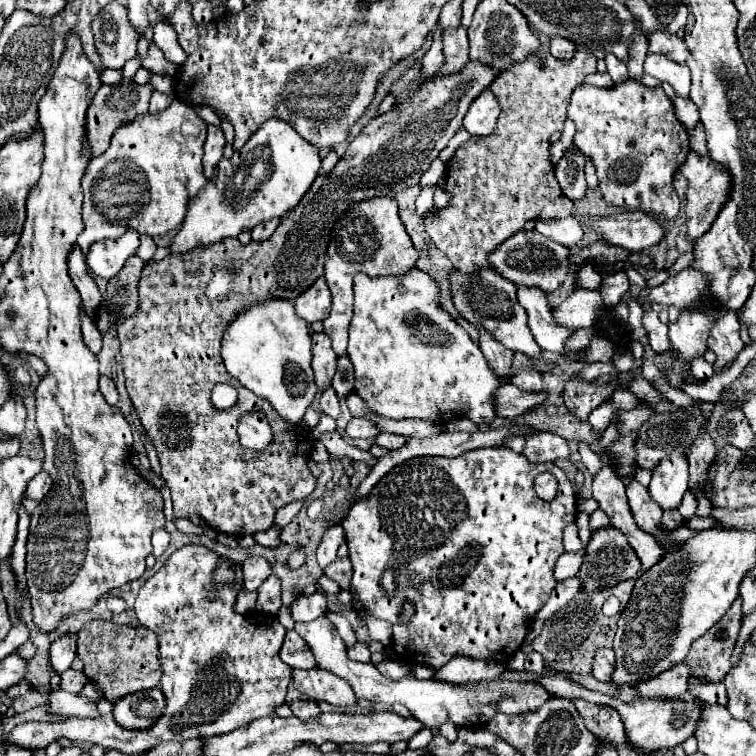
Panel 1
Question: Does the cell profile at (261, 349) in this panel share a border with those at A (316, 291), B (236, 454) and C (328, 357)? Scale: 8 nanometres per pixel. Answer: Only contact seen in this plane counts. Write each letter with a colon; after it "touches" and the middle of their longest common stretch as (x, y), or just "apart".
A: touches (298, 314)
B: touches (221, 355)
C: touches (311, 363)

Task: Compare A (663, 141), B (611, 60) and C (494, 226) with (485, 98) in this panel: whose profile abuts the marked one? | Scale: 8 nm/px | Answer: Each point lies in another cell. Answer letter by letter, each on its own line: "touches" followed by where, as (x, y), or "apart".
A: apart
B: apart
C: touches (497, 119)

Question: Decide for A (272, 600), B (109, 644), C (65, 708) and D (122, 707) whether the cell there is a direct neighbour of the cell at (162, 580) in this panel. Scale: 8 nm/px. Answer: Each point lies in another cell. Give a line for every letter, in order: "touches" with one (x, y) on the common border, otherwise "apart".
A: touches (265, 614)
B: touches (158, 650)
C: touches (81, 717)
D: touches (147, 727)

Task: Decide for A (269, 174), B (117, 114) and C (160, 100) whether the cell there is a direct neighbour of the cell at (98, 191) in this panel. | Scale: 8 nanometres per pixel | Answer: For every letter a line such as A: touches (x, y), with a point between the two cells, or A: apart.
A: touches (188, 203)
B: touches (117, 129)
C: touches (163, 109)

